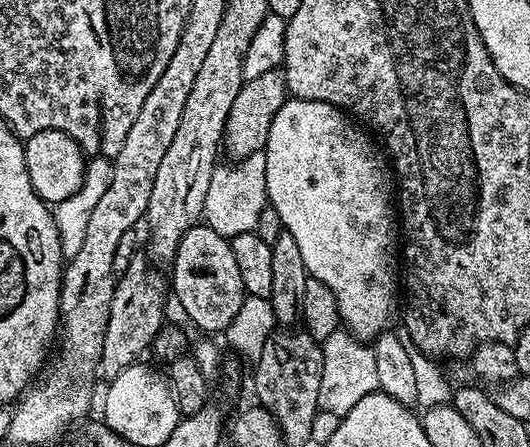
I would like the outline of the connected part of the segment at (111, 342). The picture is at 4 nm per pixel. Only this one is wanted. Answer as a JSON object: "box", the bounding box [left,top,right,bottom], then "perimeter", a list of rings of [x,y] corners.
{"box":[98,258,165,378],"perimeter":[[[142,258],[131,261],[129,267],[118,277],[115,296],[109,310],[108,329],[105,330],[103,356],[98,371],[110,378],[121,374],[129,365],[136,363],[143,351],[150,349],[155,336],[165,323],[163,317],[163,284],[153,269],[147,268]]]}

